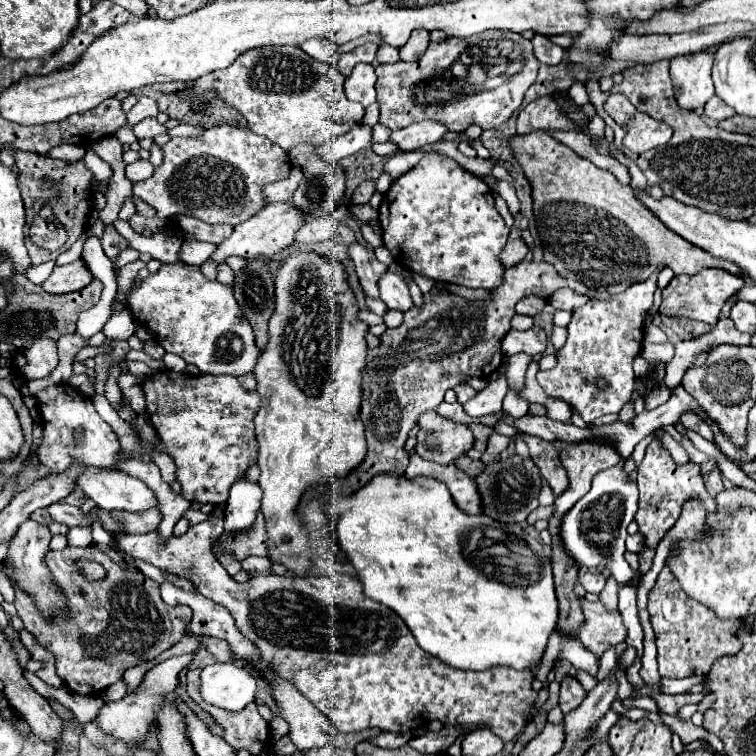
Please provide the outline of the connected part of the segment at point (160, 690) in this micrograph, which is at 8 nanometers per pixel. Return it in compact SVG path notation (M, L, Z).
M196 653L176 655L176 657L170 657L170 659L162 661L162 663L158 663L156 667L152 667L144 675L142 683L132 693L128 693L124 699L120 699L116 703L104 703L100 715L96 717L96 721L100 723L100 727L106 733L124 739L126 743L140 743L142 737L146 735L146 729L148 729L152 717L154 717L154 711L160 707L160 701L166 701L166 695L172 695L176 691L176 687L180 683L180 679L178 679L180 677L180 671L186 669L192 663L194 655Z

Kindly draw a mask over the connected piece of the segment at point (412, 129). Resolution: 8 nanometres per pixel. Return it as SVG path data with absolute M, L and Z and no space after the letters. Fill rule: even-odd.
M424 121L408 125L400 131L392 131L390 141L394 141L402 151L414 151L440 141L448 133L448 127L440 121Z

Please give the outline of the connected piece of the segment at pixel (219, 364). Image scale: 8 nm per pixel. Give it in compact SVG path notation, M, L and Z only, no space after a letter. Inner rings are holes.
M186 263L162 265L158 273L142 281L140 289L130 293L128 307L134 319L154 335L166 353L180 355L202 373L238 377L254 371L260 349L254 343L248 319L240 313L232 285L206 279L200 267Z

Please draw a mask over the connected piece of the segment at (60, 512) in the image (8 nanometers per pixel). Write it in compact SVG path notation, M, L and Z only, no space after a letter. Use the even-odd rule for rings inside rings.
M54 503L48 507L50 515L54 521L58 523L66 523L68 527L74 527L74 525L86 525L86 523L92 523L92 515L84 515L78 507L72 507L72 505L66 505L66 503Z

